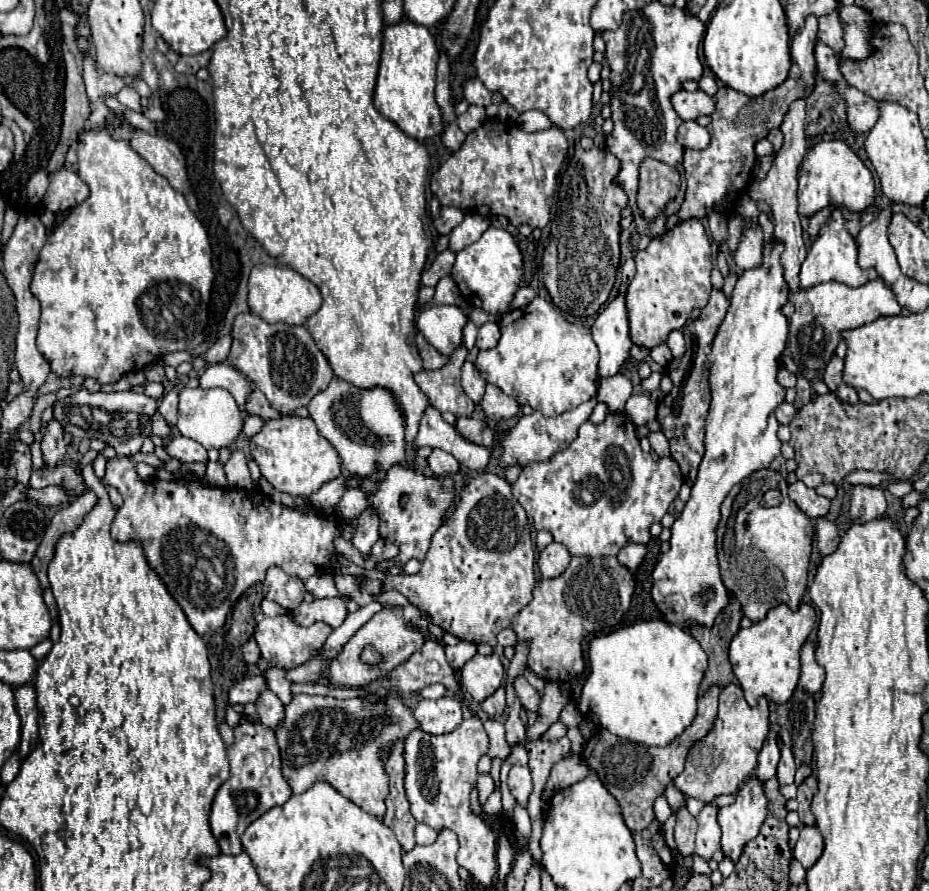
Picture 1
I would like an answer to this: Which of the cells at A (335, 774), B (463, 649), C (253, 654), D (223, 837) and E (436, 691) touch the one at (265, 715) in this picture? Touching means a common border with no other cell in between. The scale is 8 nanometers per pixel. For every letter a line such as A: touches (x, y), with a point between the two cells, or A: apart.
A: touches (283, 720)
B: apart
C: apart
D: touches (266, 726)
E: apart

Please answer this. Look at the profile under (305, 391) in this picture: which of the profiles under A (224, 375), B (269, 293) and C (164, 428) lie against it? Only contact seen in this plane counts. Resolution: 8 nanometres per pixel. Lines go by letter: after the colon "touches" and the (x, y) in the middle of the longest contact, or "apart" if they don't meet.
A: touches (242, 373)
B: touches (275, 322)
C: apart

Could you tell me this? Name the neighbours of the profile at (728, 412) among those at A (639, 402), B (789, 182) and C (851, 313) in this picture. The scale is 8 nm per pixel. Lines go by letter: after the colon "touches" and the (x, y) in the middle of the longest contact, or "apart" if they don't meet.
A: apart
B: touches (781, 264)
C: touches (787, 335)

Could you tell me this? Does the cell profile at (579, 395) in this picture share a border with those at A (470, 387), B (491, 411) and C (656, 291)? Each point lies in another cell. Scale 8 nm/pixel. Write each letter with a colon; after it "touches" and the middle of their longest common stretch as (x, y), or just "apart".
A: touches (478, 371)
B: touches (504, 392)
C: apart

